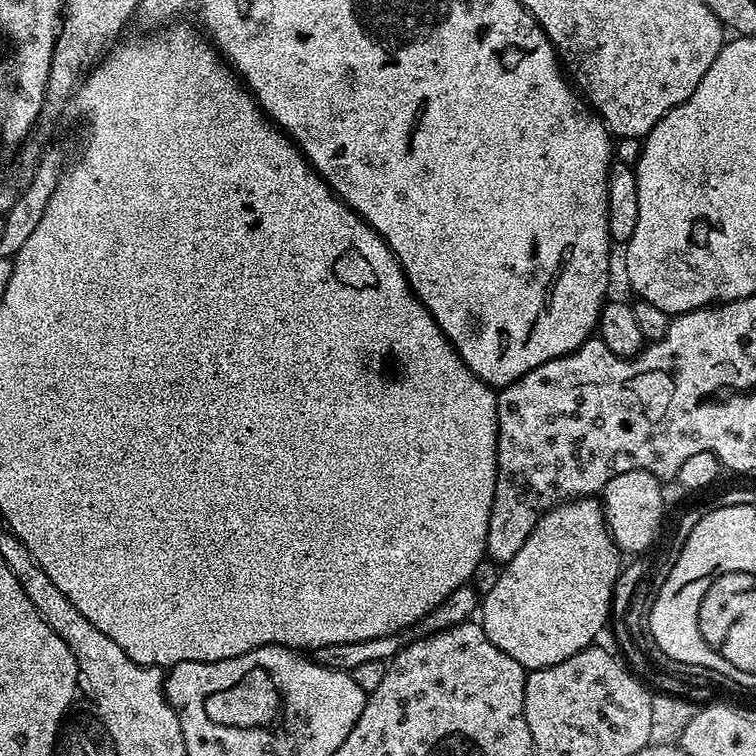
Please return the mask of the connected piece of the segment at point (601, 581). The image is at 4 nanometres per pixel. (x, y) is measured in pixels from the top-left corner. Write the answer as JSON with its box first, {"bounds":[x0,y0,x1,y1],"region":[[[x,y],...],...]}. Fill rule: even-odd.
{"bounds":[478,498,622,670],"region":[[[596,498],[565,500],[540,518],[540,521],[534,526],[530,538],[526,538],[526,542],[522,542],[522,550],[518,550],[518,554],[514,554],[514,558],[510,558],[510,562],[503,565],[501,572],[504,573],[493,582],[492,589],[485,596],[483,593],[482,603],[478,608],[478,623],[484,629],[486,638],[490,638],[490,642],[494,642],[494,646],[498,646],[498,650],[502,650],[502,654],[510,654],[510,658],[514,658],[514,662],[518,662],[525,670],[554,666],[589,647],[595,641],[592,639],[603,630],[604,623],[606,623],[606,628],[609,623],[608,607],[612,604],[612,591],[615,590],[616,579],[620,576],[620,559],[622,559],[622,553],[608,532],[608,524],[604,520],[601,501]]]}

